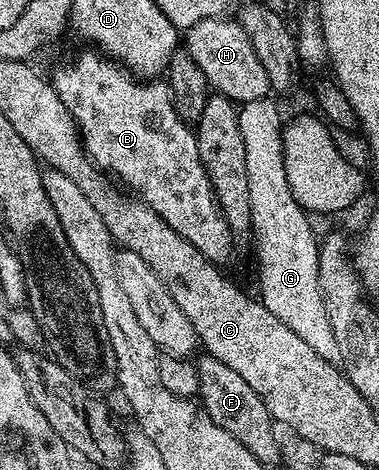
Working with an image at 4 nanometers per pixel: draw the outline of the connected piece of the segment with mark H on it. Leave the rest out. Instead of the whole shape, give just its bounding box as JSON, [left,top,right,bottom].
[185,16,272,104]

